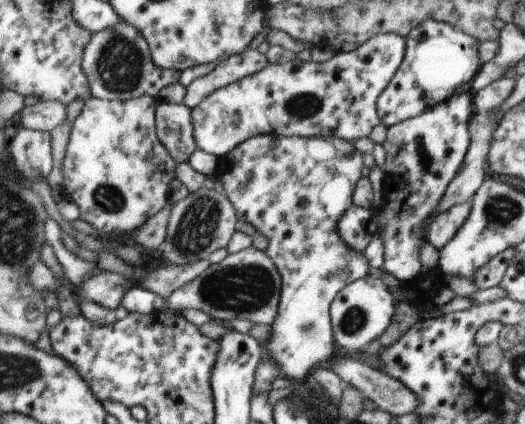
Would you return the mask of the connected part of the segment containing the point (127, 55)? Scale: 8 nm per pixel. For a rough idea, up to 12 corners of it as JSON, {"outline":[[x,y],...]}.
{"outline":[[124,21],[82,57],[92,98],[156,97],[179,70],[154,65]]}

